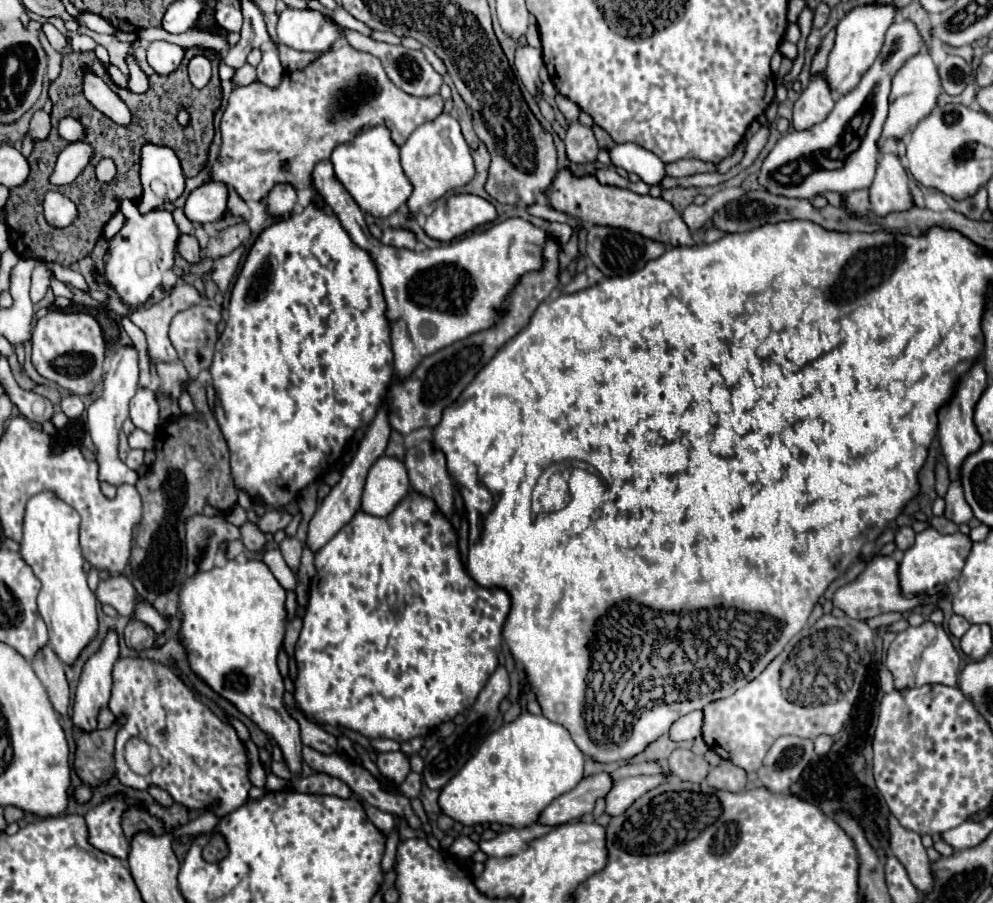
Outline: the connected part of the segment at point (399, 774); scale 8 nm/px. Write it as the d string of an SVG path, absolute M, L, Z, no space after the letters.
M382 752L376 758L380 774L396 784L402 784L410 772L410 760L404 752Z

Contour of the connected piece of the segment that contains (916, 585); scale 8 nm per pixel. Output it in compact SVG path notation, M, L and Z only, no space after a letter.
M926 528L924 532L916 534L916 542L910 550L904 552L900 560L900 588L904 594L922 594L930 592L936 586L950 584L952 580L958 580L964 562L972 550L972 540L970 536L962 532L954 534L940 534L934 528Z

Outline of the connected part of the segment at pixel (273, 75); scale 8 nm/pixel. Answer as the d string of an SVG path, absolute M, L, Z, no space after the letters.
M266 50L262 56L262 62L256 66L256 74L258 80L270 88L278 88L284 76L284 68L278 60L278 52L276 50Z

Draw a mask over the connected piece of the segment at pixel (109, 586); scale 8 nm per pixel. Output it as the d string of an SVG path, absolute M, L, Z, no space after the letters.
M122 574L100 580L98 590L96 590L96 598L102 604L114 606L118 610L118 614L122 614L122 616L132 616L138 600L140 600L132 582Z

